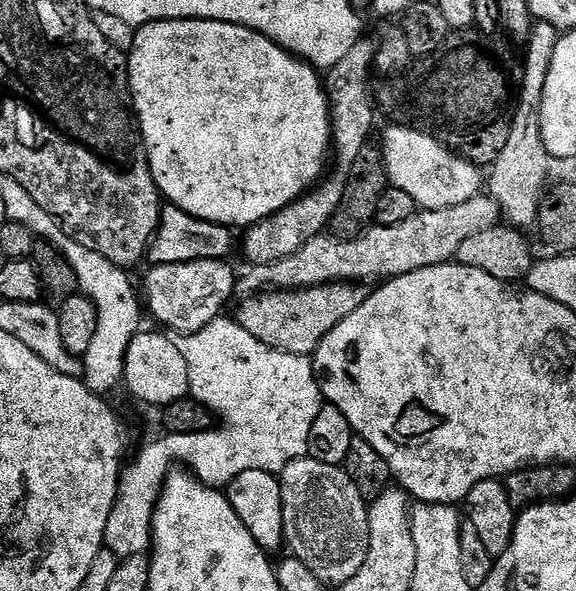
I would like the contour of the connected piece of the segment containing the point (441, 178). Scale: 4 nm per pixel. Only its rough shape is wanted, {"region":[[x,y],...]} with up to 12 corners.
{"region":[[397,123],[380,140],[389,184],[422,209],[468,203],[479,166]]}

